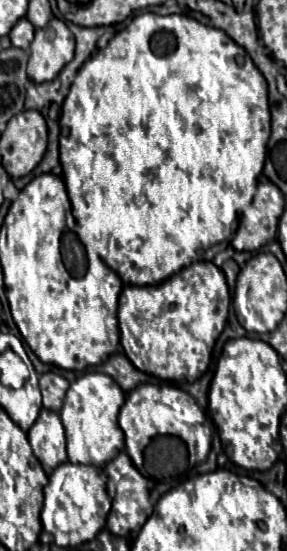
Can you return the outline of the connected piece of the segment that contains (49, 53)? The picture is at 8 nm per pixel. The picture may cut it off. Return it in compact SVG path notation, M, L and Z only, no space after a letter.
M52 17L48 27L36 29L36 37L30 43L28 77L34 83L52 81L72 57L74 35L64 21Z

